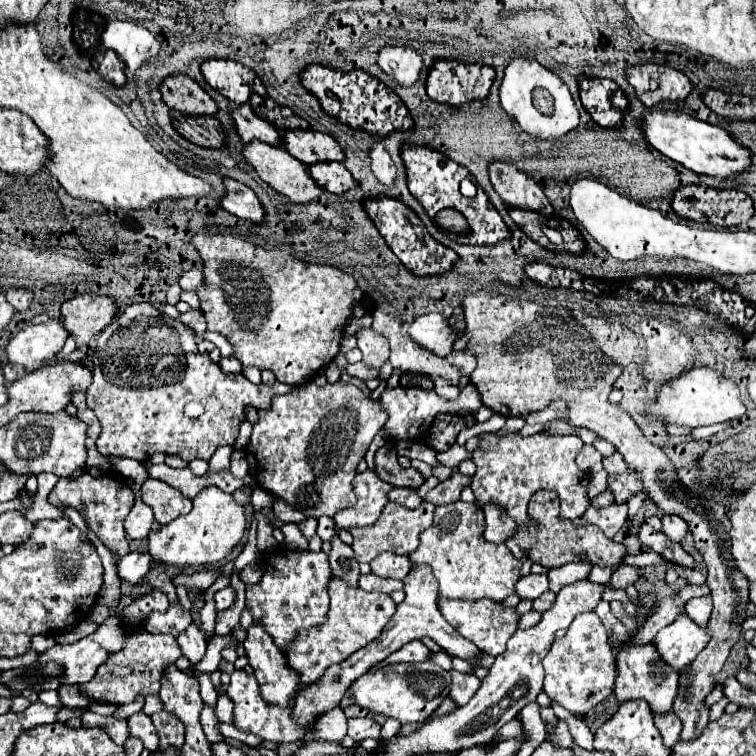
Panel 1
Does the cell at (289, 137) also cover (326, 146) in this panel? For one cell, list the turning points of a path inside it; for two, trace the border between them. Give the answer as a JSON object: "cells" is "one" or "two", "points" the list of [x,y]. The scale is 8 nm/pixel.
{"cells":"one","points":[[312,142]]}

